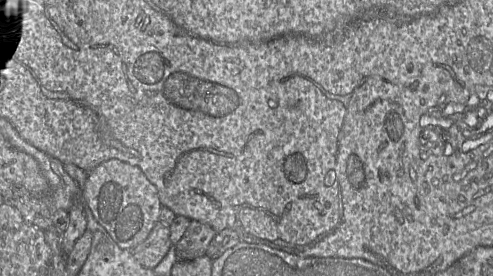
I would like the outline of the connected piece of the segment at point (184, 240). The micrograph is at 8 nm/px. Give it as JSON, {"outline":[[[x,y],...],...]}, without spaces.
{"outline":[[[187,219],[184,233],[173,245],[177,260],[191,260],[205,255],[215,231],[199,221]]]}

